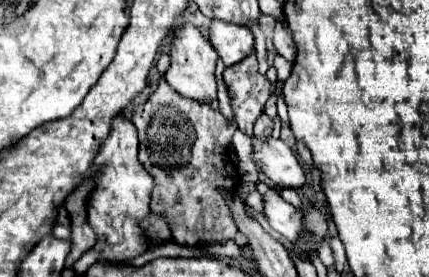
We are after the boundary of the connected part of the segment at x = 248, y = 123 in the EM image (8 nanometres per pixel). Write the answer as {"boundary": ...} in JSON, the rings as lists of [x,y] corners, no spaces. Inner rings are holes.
{"boundary":[[[249,55],[241,63],[223,71],[225,83],[233,89],[233,113],[239,129],[253,135],[253,125],[269,99],[269,79],[257,69],[257,57]]]}

